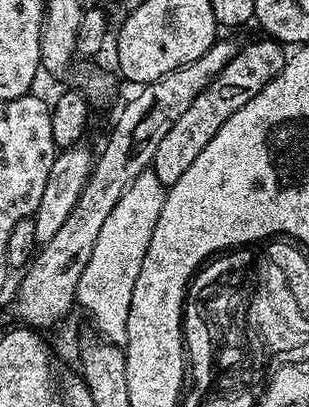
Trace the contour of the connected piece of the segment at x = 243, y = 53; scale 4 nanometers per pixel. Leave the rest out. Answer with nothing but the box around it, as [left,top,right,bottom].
[152,39,288,186]

